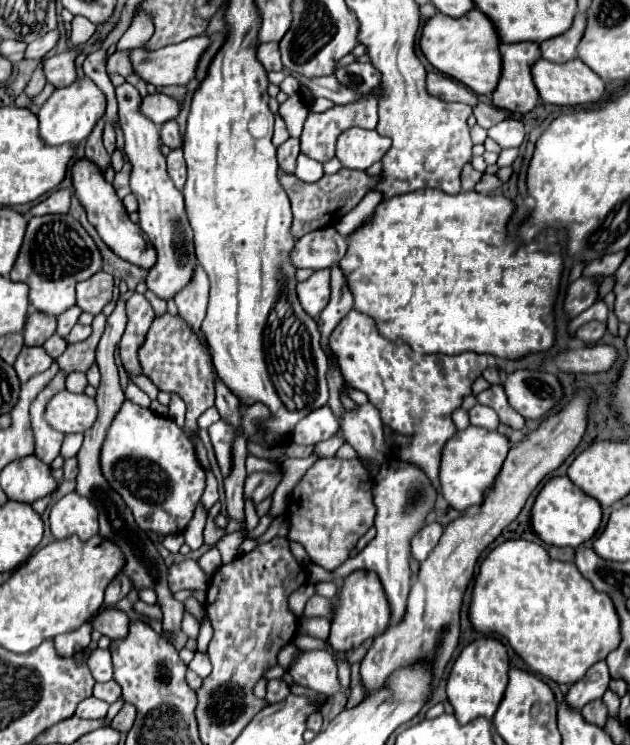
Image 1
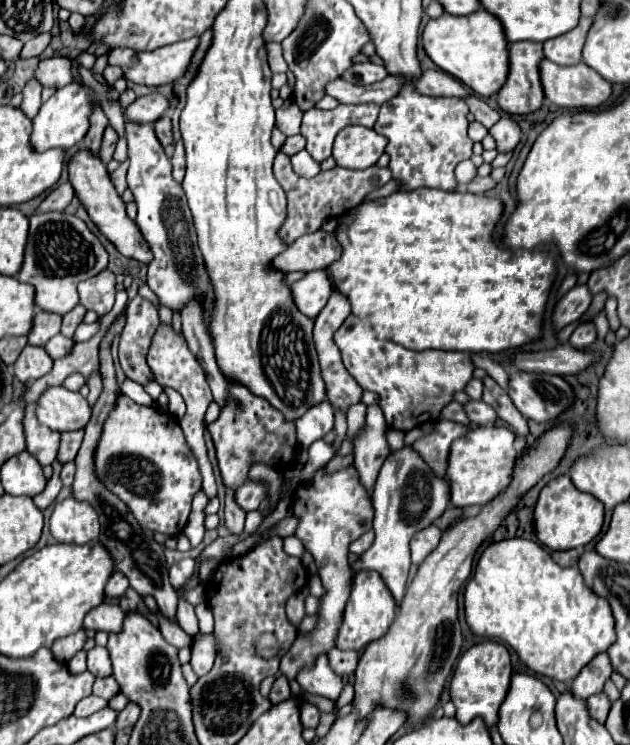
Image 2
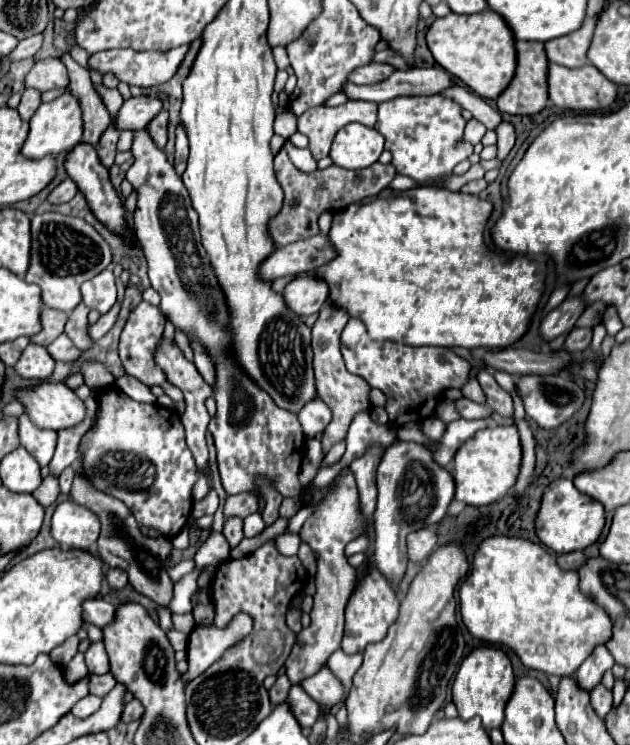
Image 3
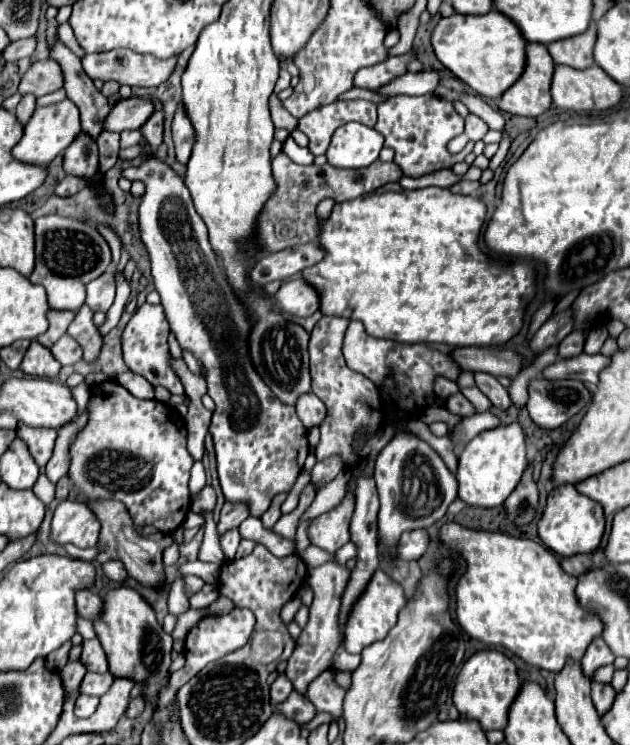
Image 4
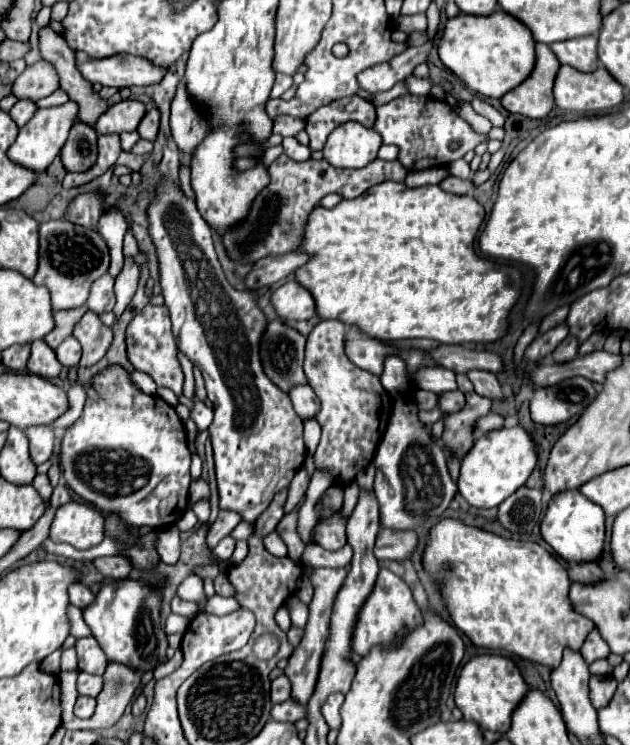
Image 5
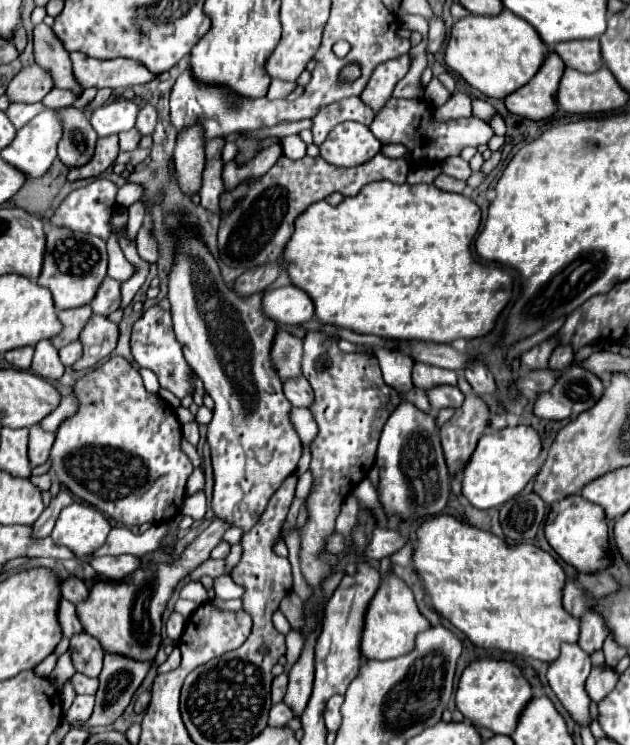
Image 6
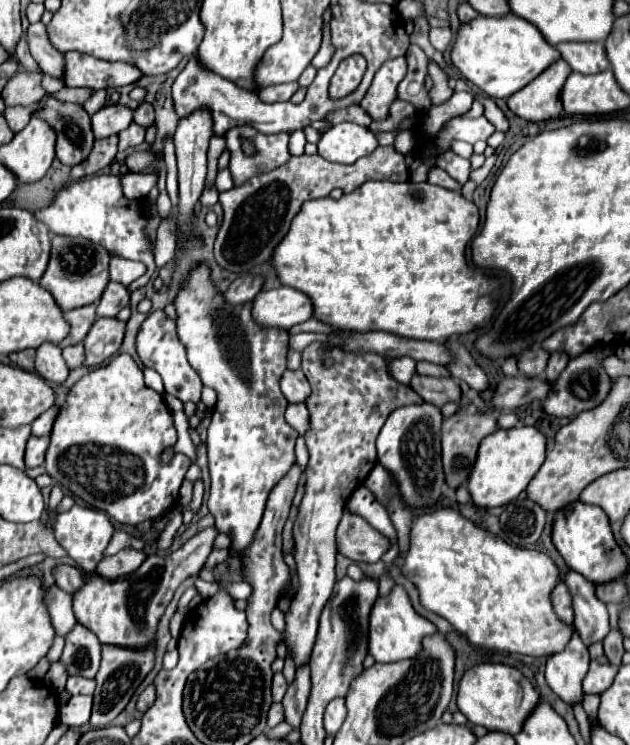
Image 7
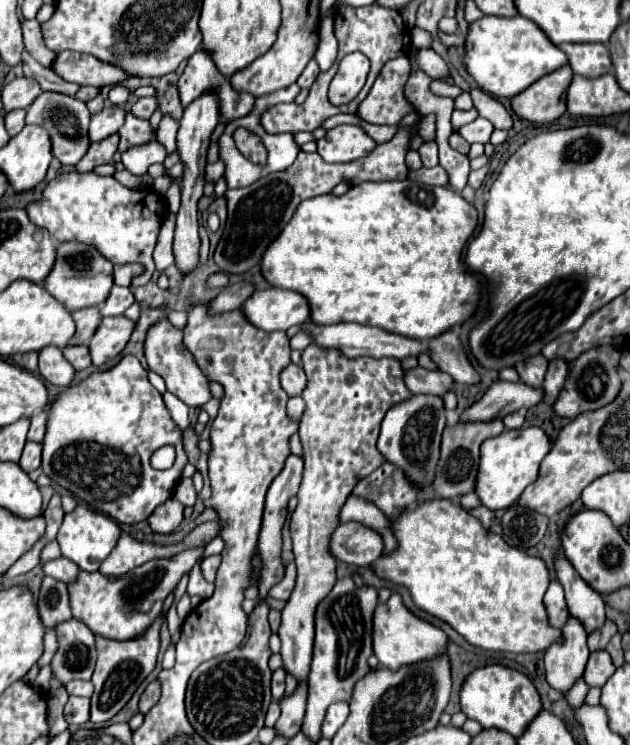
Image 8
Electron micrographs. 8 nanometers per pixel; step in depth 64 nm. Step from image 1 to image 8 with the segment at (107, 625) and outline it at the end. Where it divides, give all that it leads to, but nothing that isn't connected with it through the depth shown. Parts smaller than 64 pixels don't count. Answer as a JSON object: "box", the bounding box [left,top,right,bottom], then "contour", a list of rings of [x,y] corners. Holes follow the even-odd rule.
{"box":[42,556,80,584],"contour":[[[60,556],[60,558],[56,558],[56,560],[44,562],[42,570],[44,570],[46,576],[52,576],[52,578],[62,580],[62,582],[66,582],[66,584],[68,584],[70,580],[76,580],[76,576],[78,576],[78,572],[80,572],[80,568],[78,568],[76,564],[72,564],[72,560],[68,560],[68,558],[64,558],[64,556]]]}

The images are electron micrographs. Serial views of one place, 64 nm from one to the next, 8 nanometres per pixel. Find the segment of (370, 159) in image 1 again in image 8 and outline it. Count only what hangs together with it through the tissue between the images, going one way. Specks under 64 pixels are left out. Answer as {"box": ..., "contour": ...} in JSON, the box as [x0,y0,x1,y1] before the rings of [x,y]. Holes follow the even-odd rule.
{"box":[318,124,376,162],"contour":[[[342,124],[342,126],[336,126],[336,128],[328,130],[326,136],[318,140],[318,154],[326,162],[352,162],[352,160],[358,160],[358,158],[368,156],[374,150],[374,146],[376,146],[376,142],[364,130],[360,130],[358,126]]]}

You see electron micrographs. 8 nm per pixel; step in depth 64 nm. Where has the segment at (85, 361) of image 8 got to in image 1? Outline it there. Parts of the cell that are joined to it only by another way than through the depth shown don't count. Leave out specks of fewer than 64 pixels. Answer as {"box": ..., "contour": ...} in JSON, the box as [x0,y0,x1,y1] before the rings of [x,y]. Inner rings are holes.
{"box":[44,334,68,358],"contour":[[[58,334],[50,336],[50,338],[48,338],[48,342],[44,342],[44,350],[46,350],[52,358],[62,356],[62,352],[66,350],[66,346],[68,346],[68,342],[66,342],[62,336],[58,336]]]}

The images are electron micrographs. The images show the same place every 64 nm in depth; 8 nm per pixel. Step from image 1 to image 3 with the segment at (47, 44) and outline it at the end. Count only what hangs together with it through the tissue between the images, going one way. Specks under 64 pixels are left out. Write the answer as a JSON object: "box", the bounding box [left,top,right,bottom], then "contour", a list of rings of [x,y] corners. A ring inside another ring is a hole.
{"box":[8,34,42,60],"contour":[[[36,34],[36,36],[30,36],[30,38],[24,38],[18,42],[18,46],[14,48],[12,54],[8,54],[10,60],[24,60],[24,58],[32,58],[42,46],[42,34]]]}

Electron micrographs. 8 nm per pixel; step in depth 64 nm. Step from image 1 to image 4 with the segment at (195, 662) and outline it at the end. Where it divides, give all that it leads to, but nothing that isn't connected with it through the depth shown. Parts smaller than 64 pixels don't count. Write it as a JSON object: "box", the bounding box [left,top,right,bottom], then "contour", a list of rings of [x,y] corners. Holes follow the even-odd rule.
{"box":[152,608,254,724],"contour":[[[234,608],[230,614],[226,616],[206,616],[202,618],[186,636],[186,642],[184,642],[184,656],[186,656],[186,664],[182,670],[178,672],[172,672],[170,678],[168,678],[168,684],[164,688],[160,688],[160,694],[158,694],[158,706],[152,714],[152,724],[168,724],[170,722],[170,716],[172,716],[172,710],[174,710],[174,694],[176,690],[186,684],[194,674],[198,674],[206,664],[242,648],[250,634],[254,630],[254,614],[248,610],[248,608]]]}

